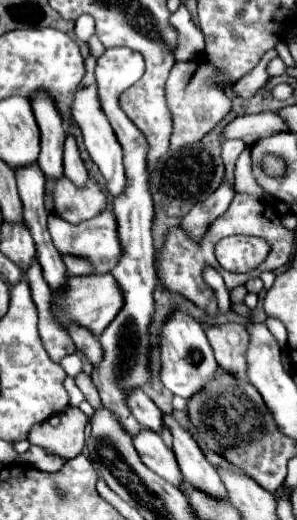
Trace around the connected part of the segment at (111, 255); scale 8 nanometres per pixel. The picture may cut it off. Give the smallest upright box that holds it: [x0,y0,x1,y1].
[48,212,122,274]

